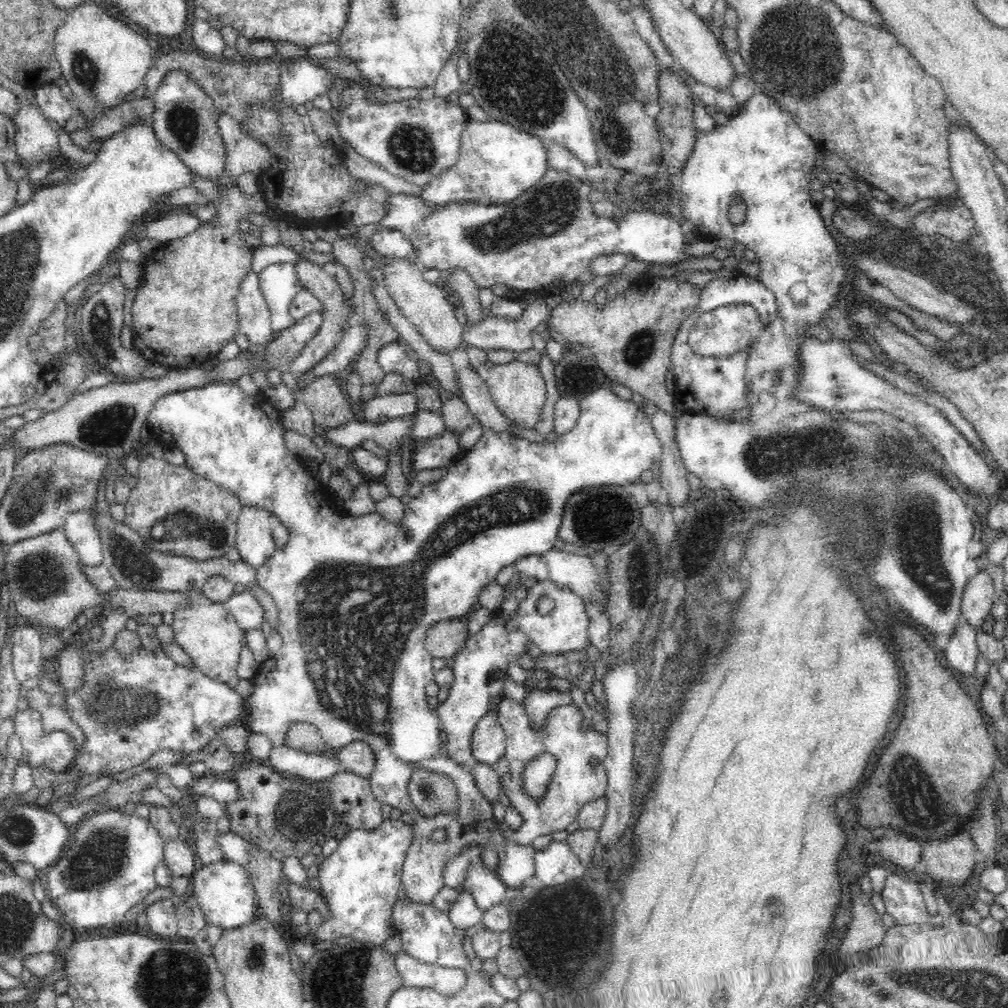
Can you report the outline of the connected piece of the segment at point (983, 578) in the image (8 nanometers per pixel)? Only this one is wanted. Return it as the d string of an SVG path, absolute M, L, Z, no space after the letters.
M991 570L979 571L974 577L968 579L965 586L961 598L960 617L980 630L990 614L993 600L994 587Z

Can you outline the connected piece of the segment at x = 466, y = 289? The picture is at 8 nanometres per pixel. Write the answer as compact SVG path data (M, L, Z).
M461 268L450 270L450 276L444 286L450 294L456 293L460 297L461 304L458 306L462 307L466 313L465 326L474 326L485 318L480 299L478 299L479 286L465 270Z

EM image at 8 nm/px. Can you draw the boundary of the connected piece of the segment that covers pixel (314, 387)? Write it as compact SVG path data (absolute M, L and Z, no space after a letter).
M329 374L318 376L306 384L299 399L312 411L315 423L325 430L357 421L350 407L351 399L344 396L336 377Z

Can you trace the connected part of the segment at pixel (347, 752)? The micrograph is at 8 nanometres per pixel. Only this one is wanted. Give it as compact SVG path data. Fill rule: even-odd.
M355 740L338 749L340 770L350 771L362 778L371 778L376 764L376 755L372 747L364 741Z

